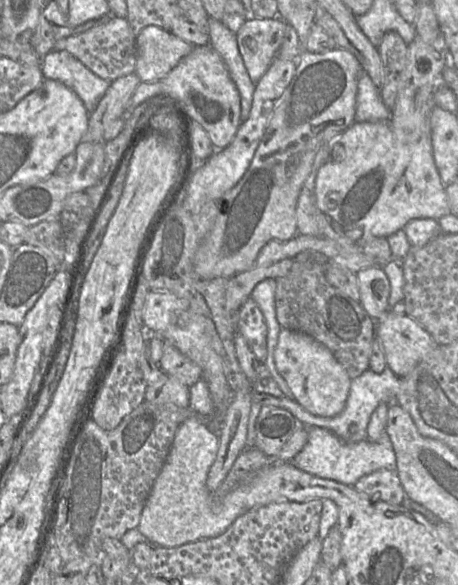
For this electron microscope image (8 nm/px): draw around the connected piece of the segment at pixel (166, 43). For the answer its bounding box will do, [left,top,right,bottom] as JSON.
[135,25,195,82]

